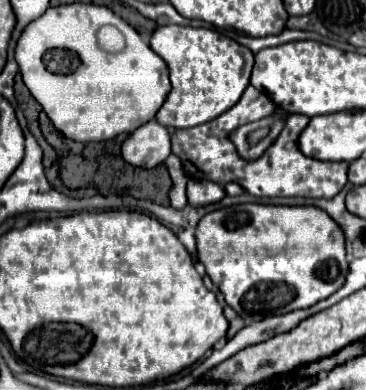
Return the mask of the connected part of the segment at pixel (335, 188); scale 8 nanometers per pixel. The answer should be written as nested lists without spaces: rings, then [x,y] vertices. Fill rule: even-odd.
[[[248,86],[244,90],[242,98],[238,100],[238,104],[232,106],[230,110],[226,110],[222,116],[218,116],[206,124],[188,128],[188,130],[176,130],[172,134],[172,152],[182,160],[184,170],[190,178],[196,178],[196,180],[206,178],[220,186],[226,186],[228,182],[236,182],[244,188],[244,192],[248,192],[252,196],[268,196],[268,198],[276,198],[276,196],[332,198],[332,196],[336,196],[348,182],[348,178],[346,178],[348,162],[320,162],[320,160],[312,160],[312,158],[300,154],[298,136],[306,128],[306,124],[310,120],[308,116],[288,114],[284,118],[284,128],[282,128],[278,140],[274,142],[274,146],[270,146],[270,152],[264,152],[262,158],[248,162],[238,156],[236,146],[230,142],[230,132],[236,128],[232,124],[248,124],[248,122],[260,120],[264,116],[270,116],[274,110],[276,110],[276,106],[272,104],[272,100],[268,96],[264,96],[262,92]]]

